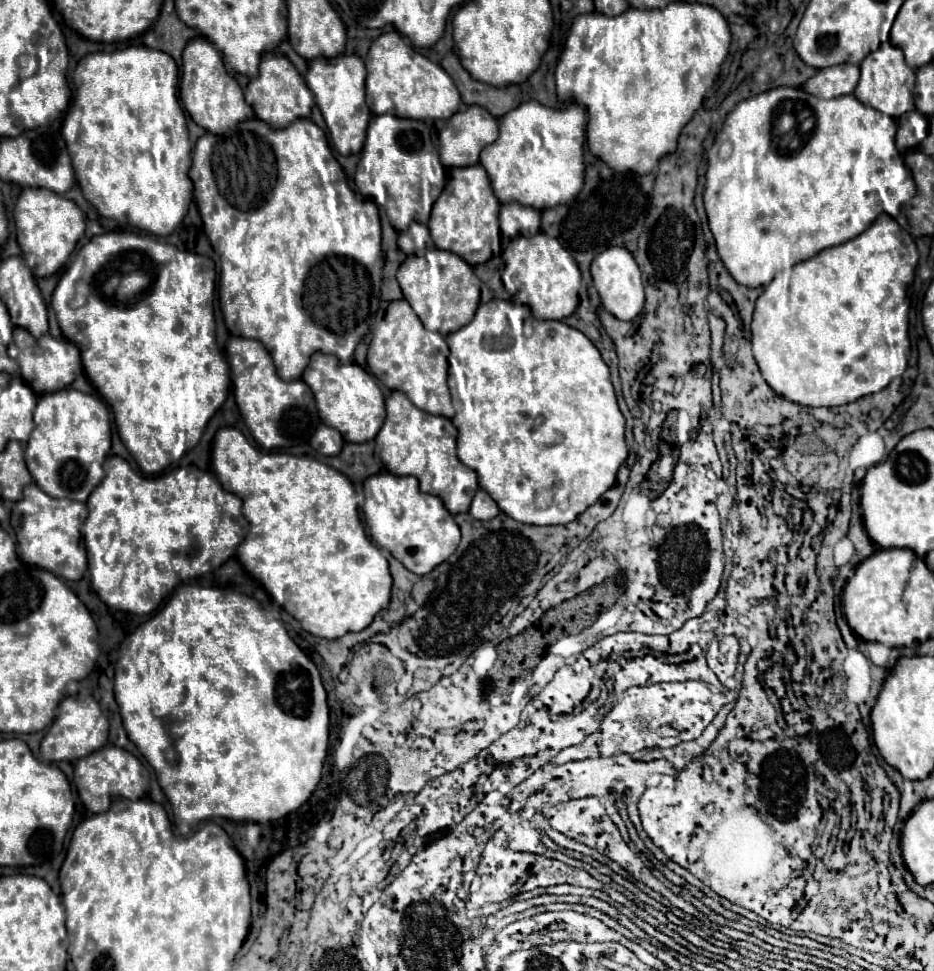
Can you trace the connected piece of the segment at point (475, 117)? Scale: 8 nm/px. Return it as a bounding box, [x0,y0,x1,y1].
[438,105,497,167]

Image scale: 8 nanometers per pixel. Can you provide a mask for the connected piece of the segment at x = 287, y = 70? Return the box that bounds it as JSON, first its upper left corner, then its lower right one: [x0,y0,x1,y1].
[245,53,313,129]

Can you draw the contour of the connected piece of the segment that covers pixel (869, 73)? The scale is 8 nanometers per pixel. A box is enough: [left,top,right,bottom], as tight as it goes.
[855,43,915,117]

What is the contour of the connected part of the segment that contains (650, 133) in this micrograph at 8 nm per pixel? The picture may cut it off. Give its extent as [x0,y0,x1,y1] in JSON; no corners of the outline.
[555,1,731,175]

